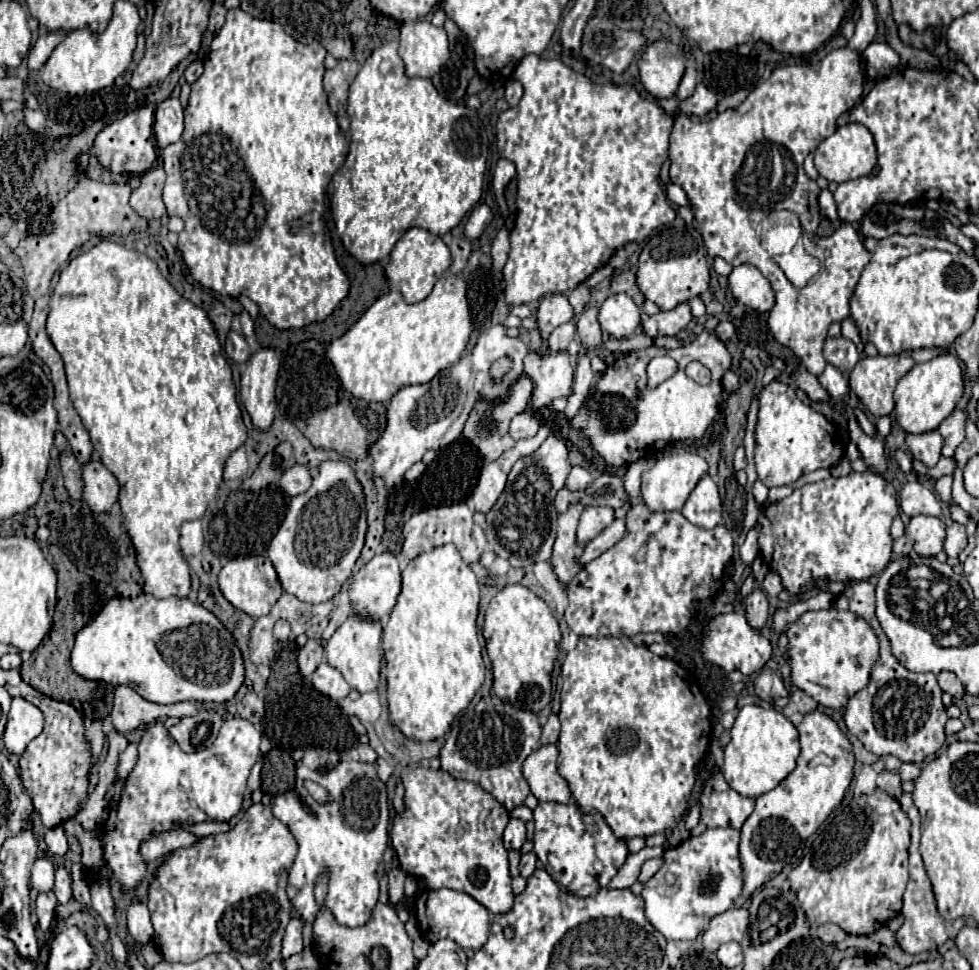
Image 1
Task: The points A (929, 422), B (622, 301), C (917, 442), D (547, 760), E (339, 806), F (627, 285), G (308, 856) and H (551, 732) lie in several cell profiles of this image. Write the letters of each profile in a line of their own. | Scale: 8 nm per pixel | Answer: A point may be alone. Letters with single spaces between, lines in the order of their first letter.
A
B
C
D
E G
F
H

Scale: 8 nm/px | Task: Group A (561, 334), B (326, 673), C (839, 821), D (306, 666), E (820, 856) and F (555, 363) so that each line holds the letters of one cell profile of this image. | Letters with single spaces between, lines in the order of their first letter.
A
B
C E
D
F

